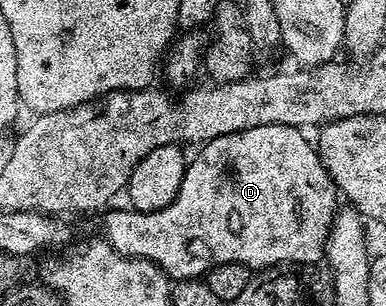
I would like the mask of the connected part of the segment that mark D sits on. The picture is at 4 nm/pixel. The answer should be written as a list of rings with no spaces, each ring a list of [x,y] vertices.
[[[256,125],[256,129],[244,129],[240,133],[228,133],[224,137],[216,137],[212,141],[201,144],[197,148],[198,156],[191,158],[186,165],[186,172],[180,181],[180,189],[176,197],[164,209],[155,211],[114,211],[105,212],[106,231],[104,238],[122,255],[130,259],[147,259],[154,263],[171,280],[202,279],[216,265],[228,265],[239,263],[251,269],[264,267],[263,269],[278,269],[283,265],[314,265],[326,254],[326,242],[330,236],[330,226],[334,223],[334,215],[340,210],[340,192],[335,187],[332,177],[324,169],[322,159],[317,153],[315,144],[305,139],[303,132],[292,125]]]

